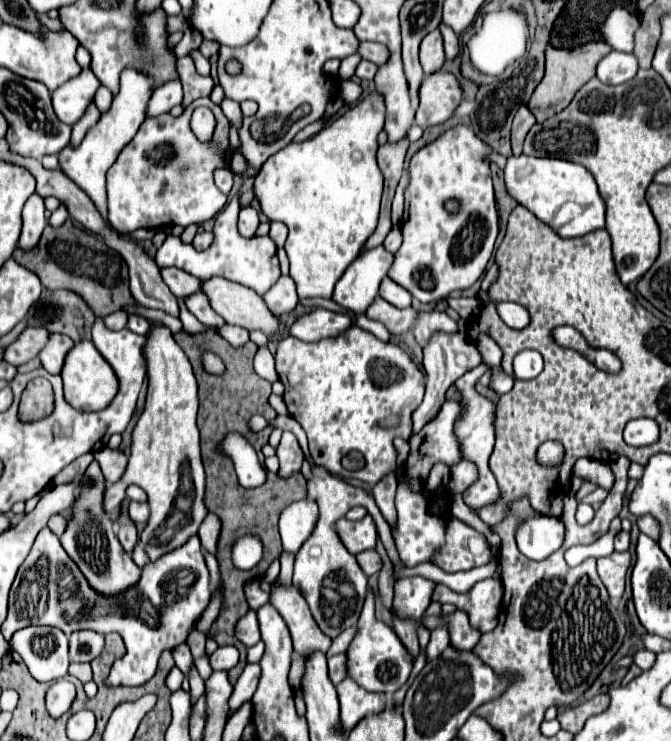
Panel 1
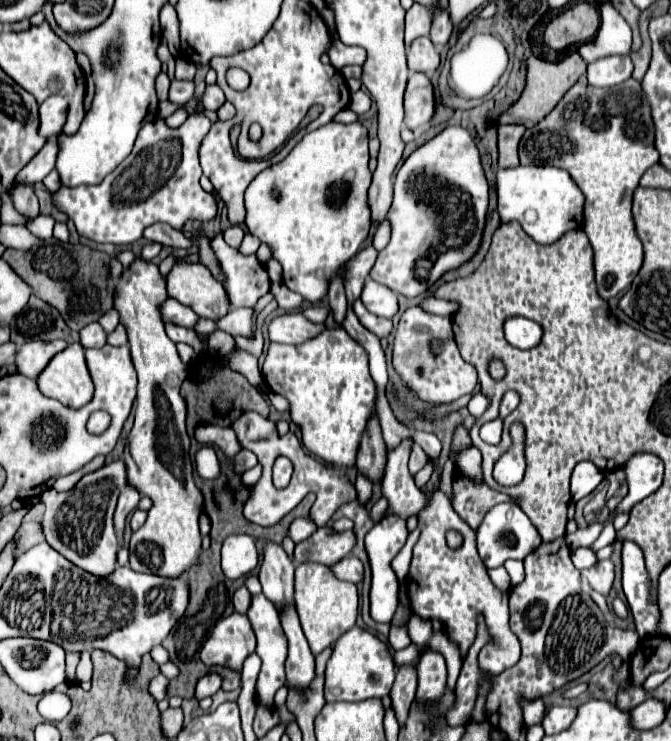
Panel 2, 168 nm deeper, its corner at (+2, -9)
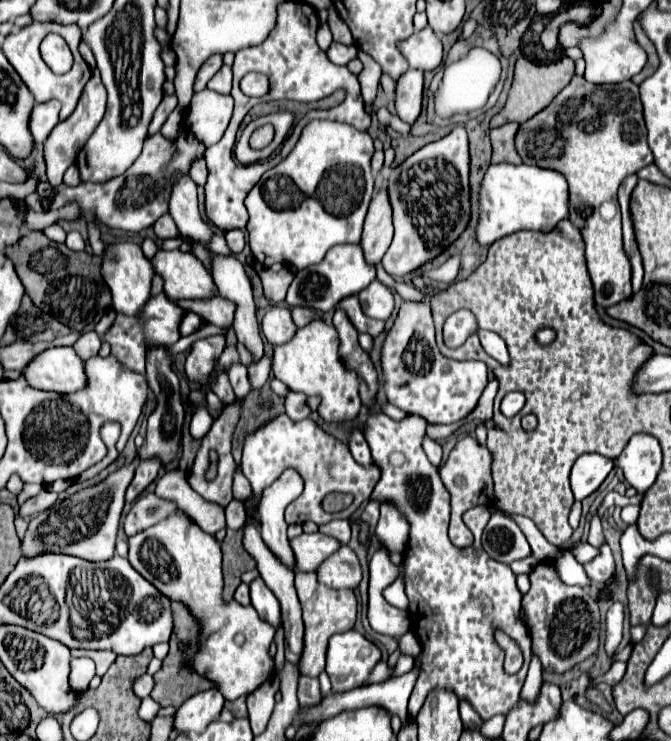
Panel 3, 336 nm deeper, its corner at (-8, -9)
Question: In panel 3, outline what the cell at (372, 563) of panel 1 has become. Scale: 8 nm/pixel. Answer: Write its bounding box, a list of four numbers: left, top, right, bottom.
[317,546,363,590]

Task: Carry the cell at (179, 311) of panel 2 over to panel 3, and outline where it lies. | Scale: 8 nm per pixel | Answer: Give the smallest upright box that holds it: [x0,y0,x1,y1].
[103,294,187,374]

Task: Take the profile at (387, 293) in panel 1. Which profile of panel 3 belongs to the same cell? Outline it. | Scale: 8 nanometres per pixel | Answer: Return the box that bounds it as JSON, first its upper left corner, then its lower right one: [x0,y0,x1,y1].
[359,280,395,320]

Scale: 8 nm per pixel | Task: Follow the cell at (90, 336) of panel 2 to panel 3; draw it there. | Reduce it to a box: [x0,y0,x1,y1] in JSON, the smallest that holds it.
[73,330,103,360]

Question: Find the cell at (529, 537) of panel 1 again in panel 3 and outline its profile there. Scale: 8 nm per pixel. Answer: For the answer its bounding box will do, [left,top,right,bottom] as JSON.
[483,510,531,564]

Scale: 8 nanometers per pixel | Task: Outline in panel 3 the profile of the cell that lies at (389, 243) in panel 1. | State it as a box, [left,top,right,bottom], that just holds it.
[285,244,375,312]

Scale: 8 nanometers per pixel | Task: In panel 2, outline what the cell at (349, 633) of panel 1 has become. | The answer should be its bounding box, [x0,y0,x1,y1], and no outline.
[315,645,333,676]

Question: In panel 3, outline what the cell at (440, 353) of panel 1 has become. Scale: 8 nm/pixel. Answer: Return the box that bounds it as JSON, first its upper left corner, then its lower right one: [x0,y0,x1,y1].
[377,502,409,552]

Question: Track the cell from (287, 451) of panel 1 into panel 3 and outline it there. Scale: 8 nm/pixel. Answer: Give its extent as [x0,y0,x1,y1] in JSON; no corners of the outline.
[241,414,379,526]

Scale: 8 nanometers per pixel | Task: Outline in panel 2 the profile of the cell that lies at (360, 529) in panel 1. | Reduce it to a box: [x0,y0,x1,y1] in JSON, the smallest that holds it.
[293,528,355,566]

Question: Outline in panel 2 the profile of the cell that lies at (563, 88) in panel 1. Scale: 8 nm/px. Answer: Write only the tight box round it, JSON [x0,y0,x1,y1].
[497,54,587,128]

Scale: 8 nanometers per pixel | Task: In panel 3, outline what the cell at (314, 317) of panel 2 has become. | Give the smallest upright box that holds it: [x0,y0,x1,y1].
[291,306,323,328]

